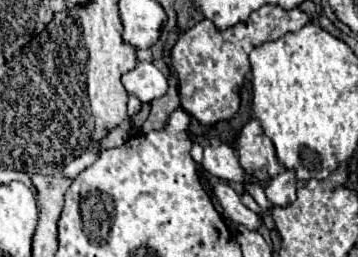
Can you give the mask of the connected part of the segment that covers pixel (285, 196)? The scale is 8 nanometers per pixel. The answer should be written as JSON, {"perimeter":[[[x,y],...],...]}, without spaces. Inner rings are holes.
{"perimeter":[[[283,170],[281,174],[277,174],[275,178],[269,180],[265,194],[271,202],[277,202],[277,206],[287,206],[291,202],[295,202],[295,192],[297,192],[297,178],[293,170]]]}

